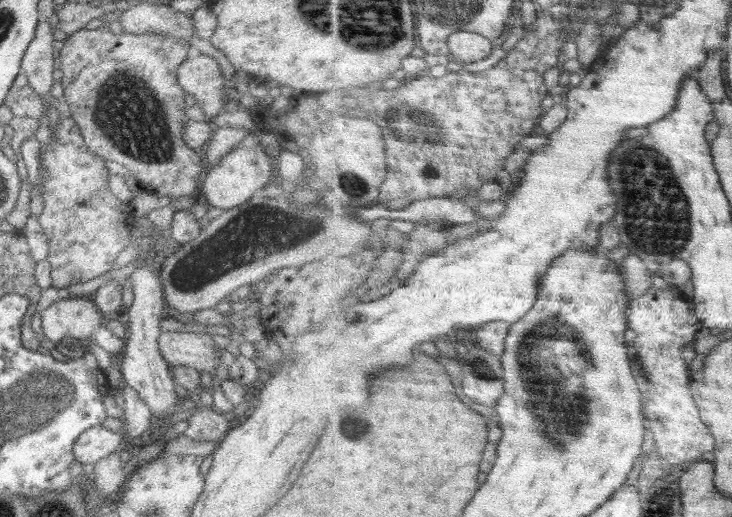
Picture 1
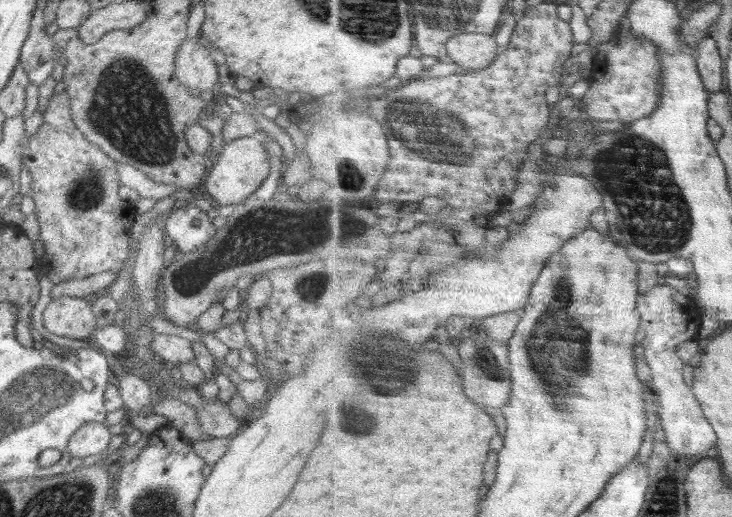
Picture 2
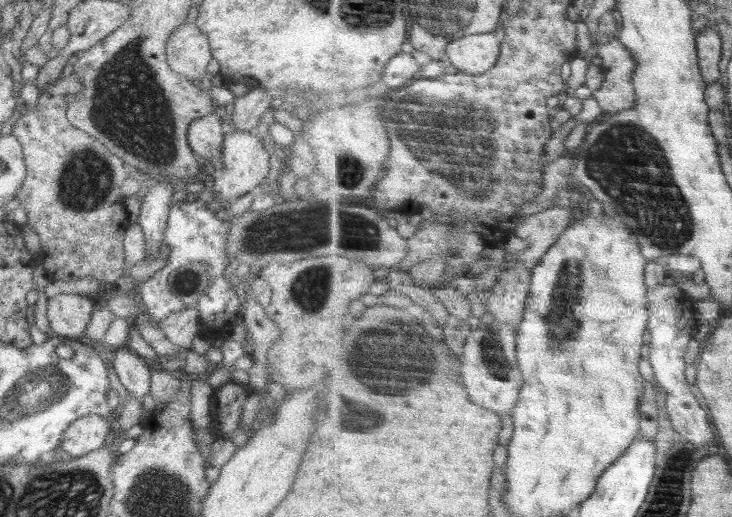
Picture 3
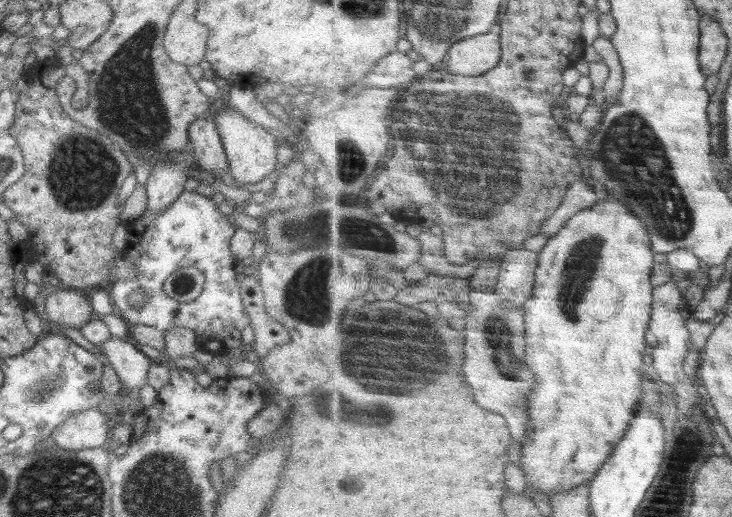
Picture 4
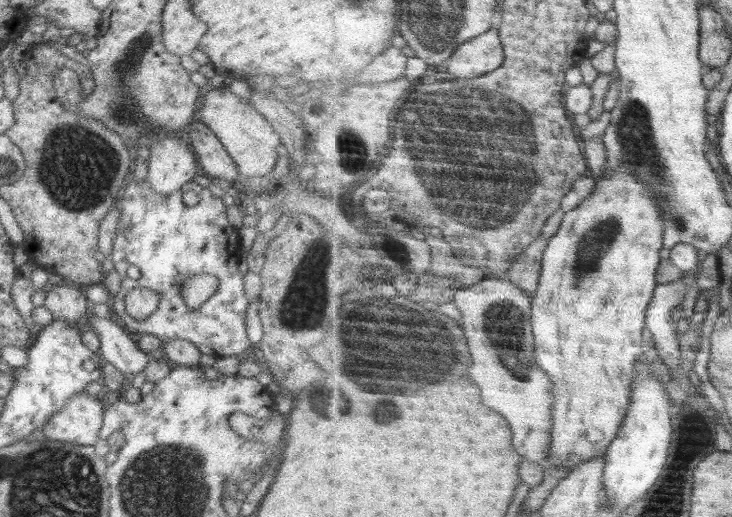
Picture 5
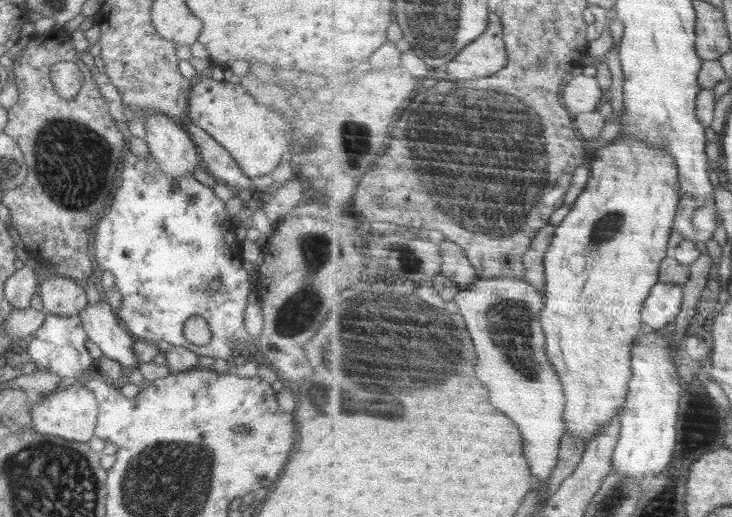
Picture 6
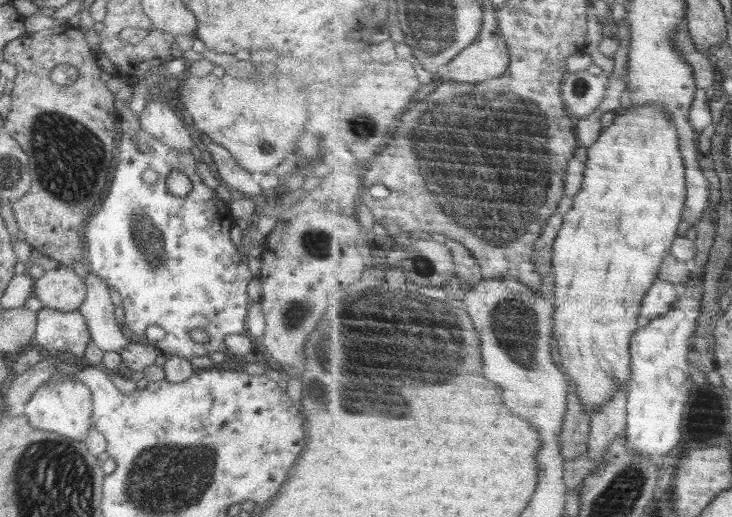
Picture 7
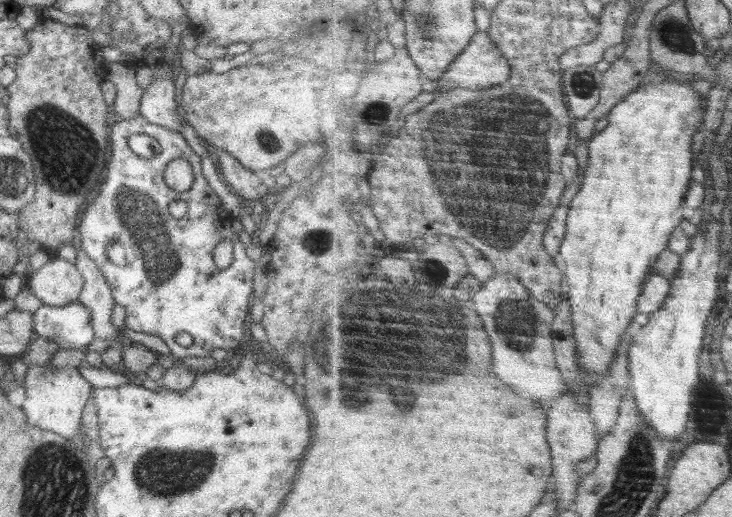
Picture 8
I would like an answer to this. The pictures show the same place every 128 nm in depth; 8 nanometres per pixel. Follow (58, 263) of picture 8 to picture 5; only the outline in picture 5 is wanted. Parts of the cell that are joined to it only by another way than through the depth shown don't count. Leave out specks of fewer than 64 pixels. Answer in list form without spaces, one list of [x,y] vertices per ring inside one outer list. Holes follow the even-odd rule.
[[[63,282],[50,285],[44,306],[56,319],[67,323],[83,323],[90,301],[81,287]]]

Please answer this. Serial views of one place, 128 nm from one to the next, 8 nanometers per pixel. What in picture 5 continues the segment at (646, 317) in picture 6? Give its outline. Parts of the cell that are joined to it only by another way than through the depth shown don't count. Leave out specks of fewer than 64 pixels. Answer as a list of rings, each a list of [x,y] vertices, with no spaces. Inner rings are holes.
[[[683,281],[659,285],[648,310],[648,329],[653,334],[654,345],[661,351],[660,358],[671,368],[671,372],[682,364],[679,323],[674,322],[672,316],[686,300],[688,288],[689,285]]]

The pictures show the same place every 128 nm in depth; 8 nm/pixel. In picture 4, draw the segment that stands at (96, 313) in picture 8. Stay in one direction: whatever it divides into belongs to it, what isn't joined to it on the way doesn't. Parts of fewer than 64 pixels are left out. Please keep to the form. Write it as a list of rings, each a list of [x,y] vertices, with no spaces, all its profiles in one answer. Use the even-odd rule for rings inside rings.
[[[110,337],[99,347],[124,386],[141,389],[147,385],[152,360],[140,351],[135,342],[128,338]]]

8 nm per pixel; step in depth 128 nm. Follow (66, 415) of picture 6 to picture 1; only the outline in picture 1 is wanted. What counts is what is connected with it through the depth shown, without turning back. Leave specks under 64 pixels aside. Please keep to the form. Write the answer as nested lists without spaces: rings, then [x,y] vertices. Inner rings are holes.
[[[98,425],[84,430],[73,444],[76,462],[94,464],[125,446],[125,435]]]

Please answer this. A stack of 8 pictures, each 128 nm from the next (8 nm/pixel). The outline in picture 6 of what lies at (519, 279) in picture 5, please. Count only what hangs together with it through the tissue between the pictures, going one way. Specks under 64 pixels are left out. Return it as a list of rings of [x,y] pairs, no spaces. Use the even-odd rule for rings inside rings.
[[[546,226],[535,238],[530,252],[523,261],[524,279],[541,291],[547,288],[546,256],[555,240],[556,231],[556,226]]]

